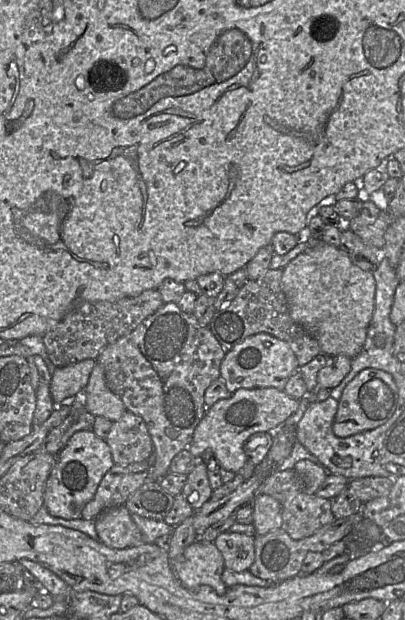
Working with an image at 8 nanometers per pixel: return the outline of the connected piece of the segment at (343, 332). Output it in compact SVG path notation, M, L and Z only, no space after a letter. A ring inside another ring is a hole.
M311 235L307 242L309 247L283 269L281 288L287 299L290 316L318 341L324 355L355 358L364 348L368 327L374 315L376 283L373 273L356 266L344 249L329 245L320 238L311 238Z

